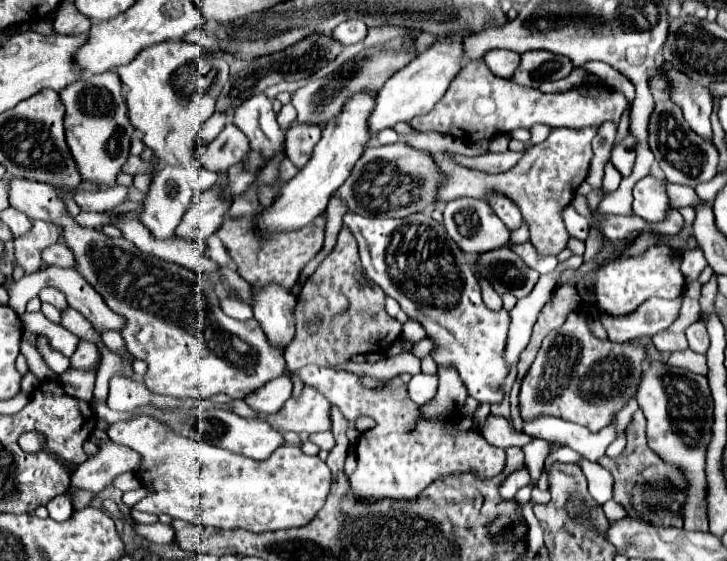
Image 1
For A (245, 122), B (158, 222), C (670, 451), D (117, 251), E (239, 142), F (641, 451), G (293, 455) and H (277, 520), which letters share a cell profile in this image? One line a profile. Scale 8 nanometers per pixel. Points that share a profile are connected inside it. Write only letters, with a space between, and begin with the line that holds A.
A
B
C
D
E
F
G H

